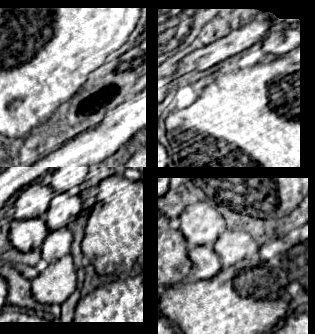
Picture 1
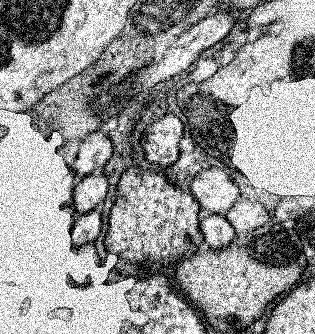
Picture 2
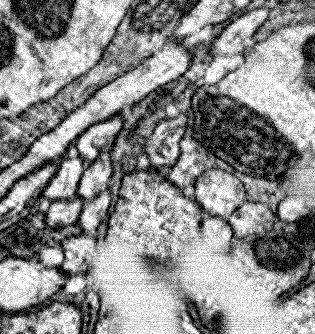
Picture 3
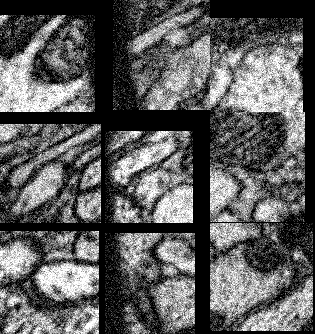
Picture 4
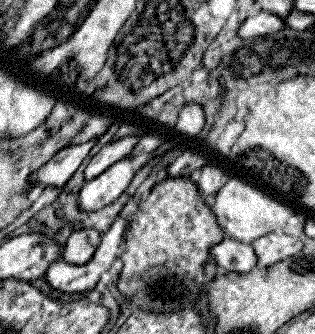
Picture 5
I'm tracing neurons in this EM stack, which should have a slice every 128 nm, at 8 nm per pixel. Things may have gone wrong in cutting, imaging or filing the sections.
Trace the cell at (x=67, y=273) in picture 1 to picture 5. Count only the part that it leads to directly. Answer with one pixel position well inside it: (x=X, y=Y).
(x=83, y=246)

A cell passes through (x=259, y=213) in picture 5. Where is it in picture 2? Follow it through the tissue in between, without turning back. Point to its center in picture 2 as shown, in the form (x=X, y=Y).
(x=215, y=190)

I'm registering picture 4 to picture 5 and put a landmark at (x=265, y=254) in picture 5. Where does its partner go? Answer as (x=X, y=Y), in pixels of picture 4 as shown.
(x=221, y=244)

